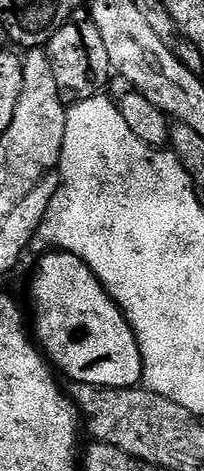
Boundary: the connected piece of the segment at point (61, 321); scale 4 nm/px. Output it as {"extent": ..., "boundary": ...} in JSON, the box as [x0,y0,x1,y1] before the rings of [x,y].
{"extent":[32,251,144,389],"boundary":[[[48,251],[41,257],[44,258],[41,259],[40,266],[36,269],[36,278],[32,281],[32,297],[36,300],[36,329],[34,325],[34,337],[44,356],[48,358],[49,362],[61,374],[64,372],[69,377],[69,382],[78,385],[97,385],[98,387],[106,387],[107,389],[130,389],[139,386],[144,376],[144,364],[142,363],[142,355],[138,347],[138,339],[134,335],[130,323],[124,318],[124,313],[117,307],[116,300],[105,291],[102,283],[94,275],[94,271],[90,271],[90,267],[86,267],[86,263],[82,263],[82,259],[78,259],[69,253]]]}

